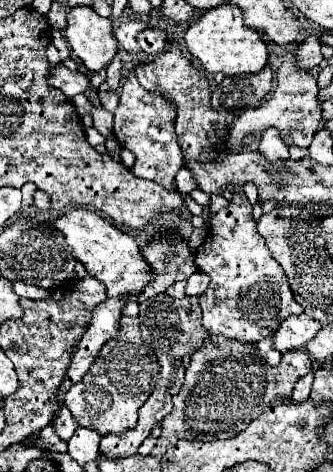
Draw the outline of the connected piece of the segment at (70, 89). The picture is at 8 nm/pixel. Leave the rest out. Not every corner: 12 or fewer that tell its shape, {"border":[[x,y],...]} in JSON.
{"border":[[57,65],[49,83],[67,97],[85,93],[89,77]]}

